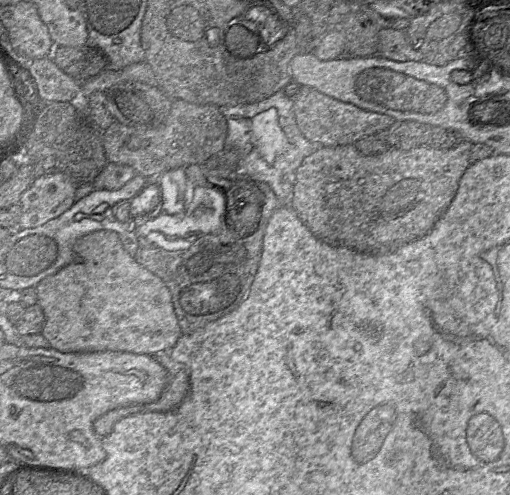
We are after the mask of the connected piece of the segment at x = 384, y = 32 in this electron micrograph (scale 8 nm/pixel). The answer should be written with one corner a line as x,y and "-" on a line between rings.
382,28
378,33
378,55
397,62
422,61
424,54
415,50
405,31

